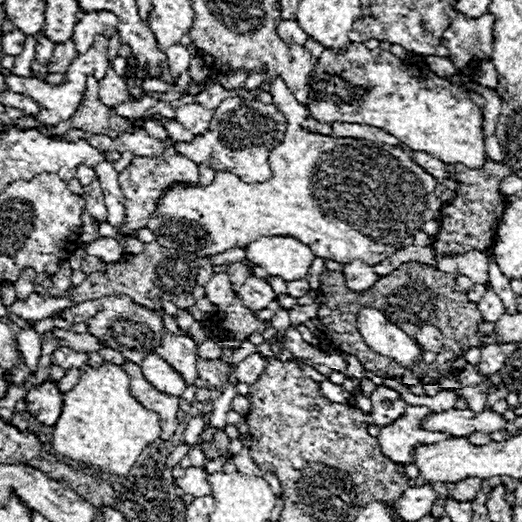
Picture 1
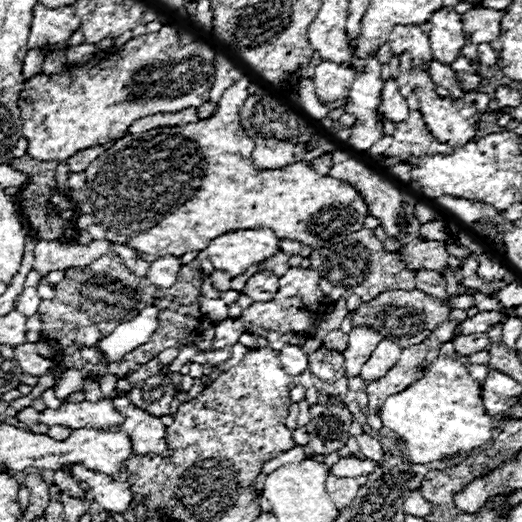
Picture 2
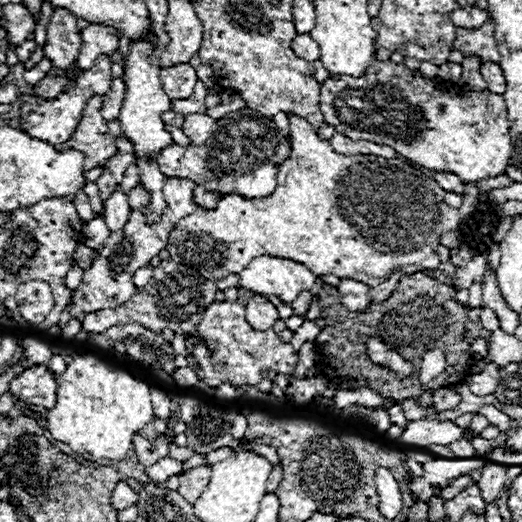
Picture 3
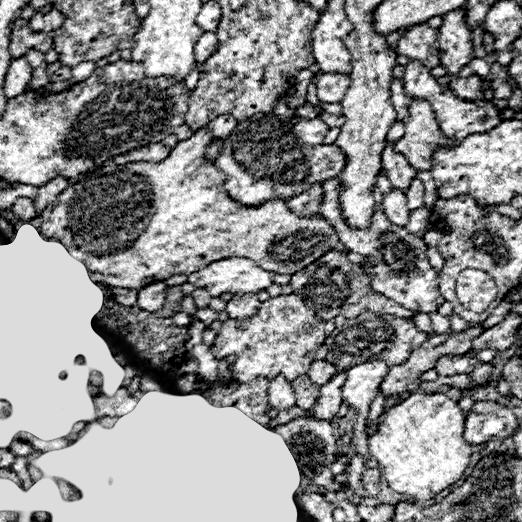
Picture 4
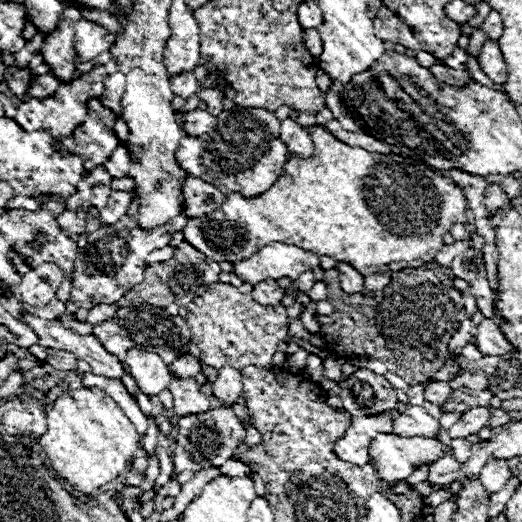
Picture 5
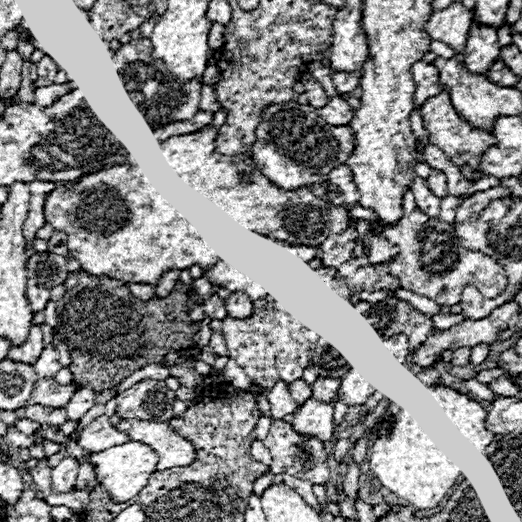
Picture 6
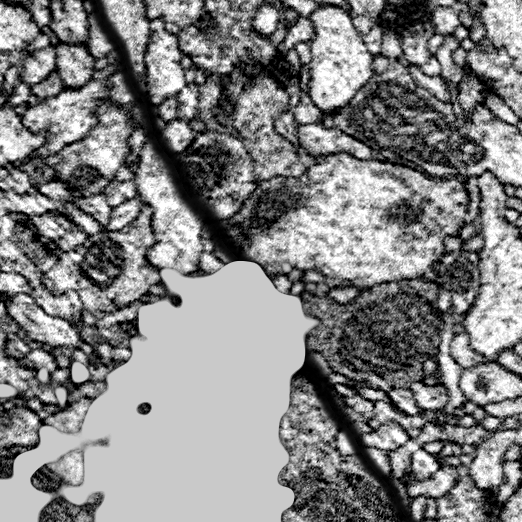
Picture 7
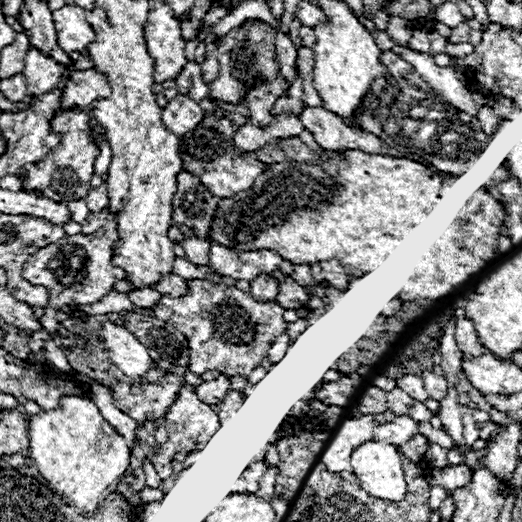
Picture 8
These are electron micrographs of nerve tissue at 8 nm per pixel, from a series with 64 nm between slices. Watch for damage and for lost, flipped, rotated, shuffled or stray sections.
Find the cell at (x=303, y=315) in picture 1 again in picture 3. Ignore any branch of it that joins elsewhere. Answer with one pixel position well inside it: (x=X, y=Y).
(x=309, y=331)

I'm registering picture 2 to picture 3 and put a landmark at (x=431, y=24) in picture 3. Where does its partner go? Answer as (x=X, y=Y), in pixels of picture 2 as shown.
(x=101, y=0)

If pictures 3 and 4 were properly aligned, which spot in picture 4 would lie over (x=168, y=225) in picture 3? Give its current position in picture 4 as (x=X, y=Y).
(x=342, y=220)

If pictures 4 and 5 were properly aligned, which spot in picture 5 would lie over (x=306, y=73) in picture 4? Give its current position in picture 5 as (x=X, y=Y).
(x=207, y=64)

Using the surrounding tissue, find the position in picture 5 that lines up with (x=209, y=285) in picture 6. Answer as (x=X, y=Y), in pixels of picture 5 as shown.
(x=299, y=273)

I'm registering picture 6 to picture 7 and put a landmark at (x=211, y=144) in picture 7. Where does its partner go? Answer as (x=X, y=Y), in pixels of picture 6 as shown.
(x=300, y=123)

